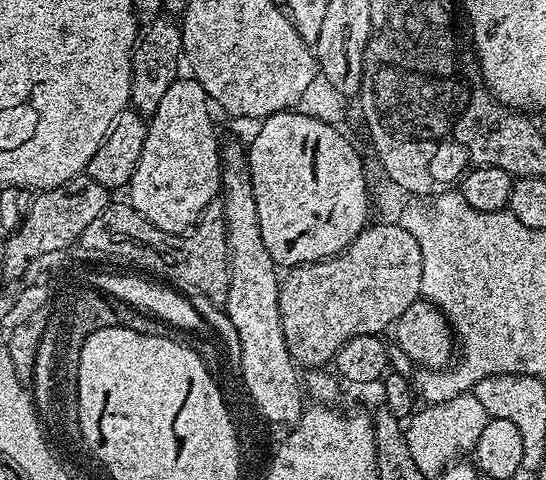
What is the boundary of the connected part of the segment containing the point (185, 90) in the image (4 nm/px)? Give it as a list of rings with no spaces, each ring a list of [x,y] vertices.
[[[180,77],[168,85],[156,113],[149,116],[140,165],[130,178],[128,202],[156,229],[173,235],[189,232],[209,203],[219,198],[222,152],[210,111],[212,104],[198,82],[193,77]]]

